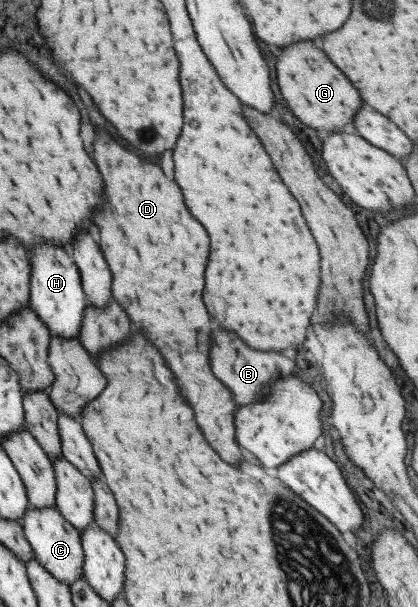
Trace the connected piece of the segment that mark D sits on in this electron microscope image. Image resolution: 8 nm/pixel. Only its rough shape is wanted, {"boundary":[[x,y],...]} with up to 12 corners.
{"boundary":[[104,131],[96,213],[111,297],[238,465],[208,363],[210,249],[180,187]]}

